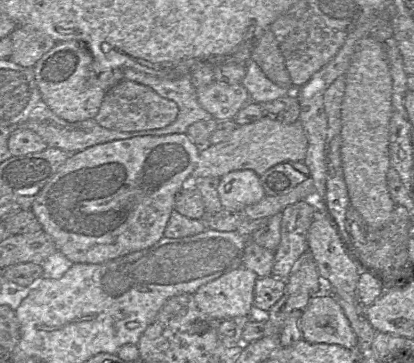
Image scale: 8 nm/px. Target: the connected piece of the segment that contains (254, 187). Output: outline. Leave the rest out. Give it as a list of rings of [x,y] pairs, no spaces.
[[[252,170],[231,171],[220,178],[218,194],[222,208],[241,212],[265,195],[259,175]]]

